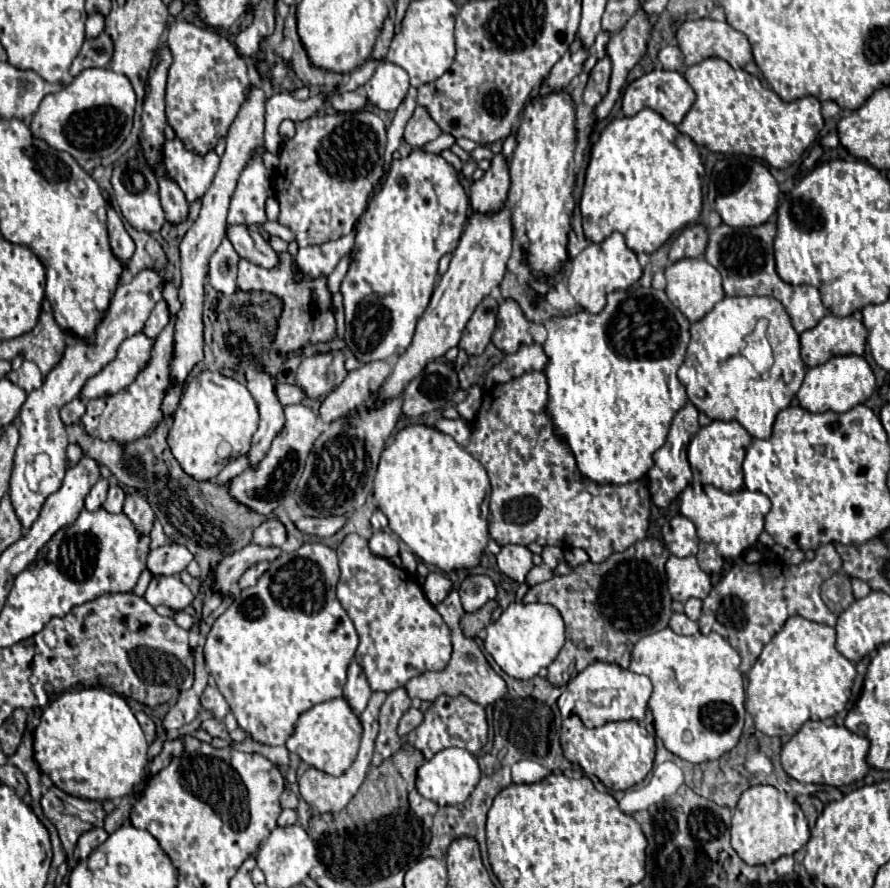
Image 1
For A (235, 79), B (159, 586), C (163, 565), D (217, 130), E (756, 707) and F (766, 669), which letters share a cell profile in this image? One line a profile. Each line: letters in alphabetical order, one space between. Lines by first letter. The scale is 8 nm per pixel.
A D
B
C
E F

